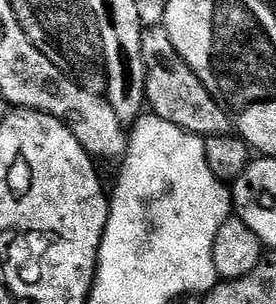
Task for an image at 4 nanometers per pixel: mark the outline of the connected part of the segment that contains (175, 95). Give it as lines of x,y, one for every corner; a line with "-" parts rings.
177,59
174,60
174,65
168,65
167,62
161,61
153,69
153,74
149,77
149,101
152,112
161,116
171,123
175,123
179,129
184,129
186,133
200,135
206,139
215,137
228,138
229,132
232,134
235,129
234,122
231,120
228,112
221,110
223,107
222,102
211,92
210,86
204,85
202,78
194,73
184,61

